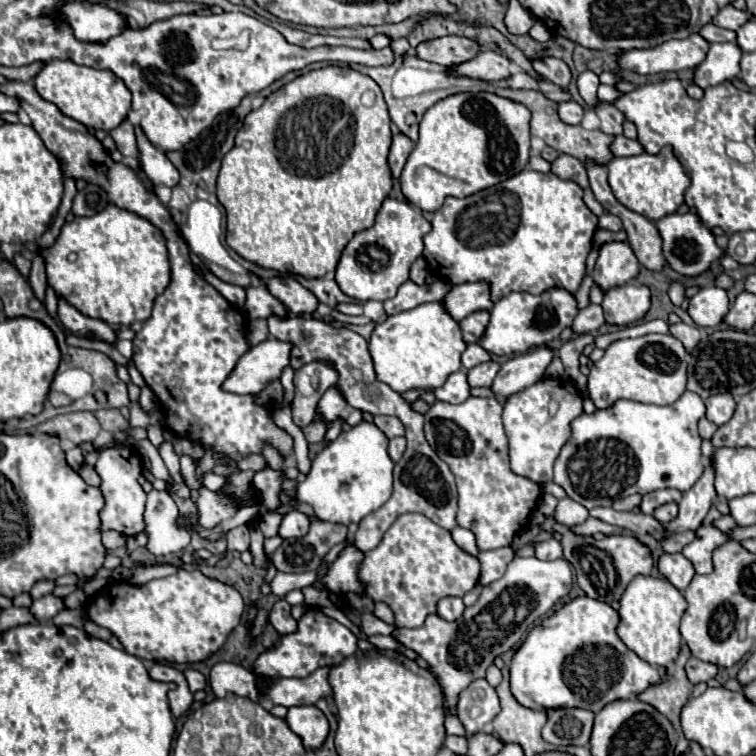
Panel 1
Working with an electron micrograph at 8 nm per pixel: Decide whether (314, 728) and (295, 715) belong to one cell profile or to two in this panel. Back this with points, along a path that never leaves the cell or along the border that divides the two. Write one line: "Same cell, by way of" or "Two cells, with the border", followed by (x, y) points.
Same cell, by way of (299, 727)

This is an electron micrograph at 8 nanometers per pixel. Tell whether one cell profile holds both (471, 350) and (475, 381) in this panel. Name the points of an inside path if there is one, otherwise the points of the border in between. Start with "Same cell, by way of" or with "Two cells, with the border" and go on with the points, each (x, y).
Two cells, with the border (467, 370), (472, 369), (472, 367), (476, 367), (476, 365), (486, 363), (486, 361), (491, 361), (493, 358)

